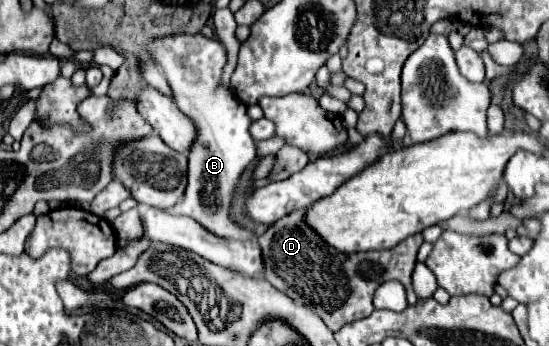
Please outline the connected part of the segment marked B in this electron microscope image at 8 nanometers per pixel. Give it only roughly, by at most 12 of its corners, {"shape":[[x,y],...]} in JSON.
{"shape":[[176,33],[144,51],[196,125],[172,211],[254,241],[230,215],[256,159],[246,105],[222,85],[218,39]]}

